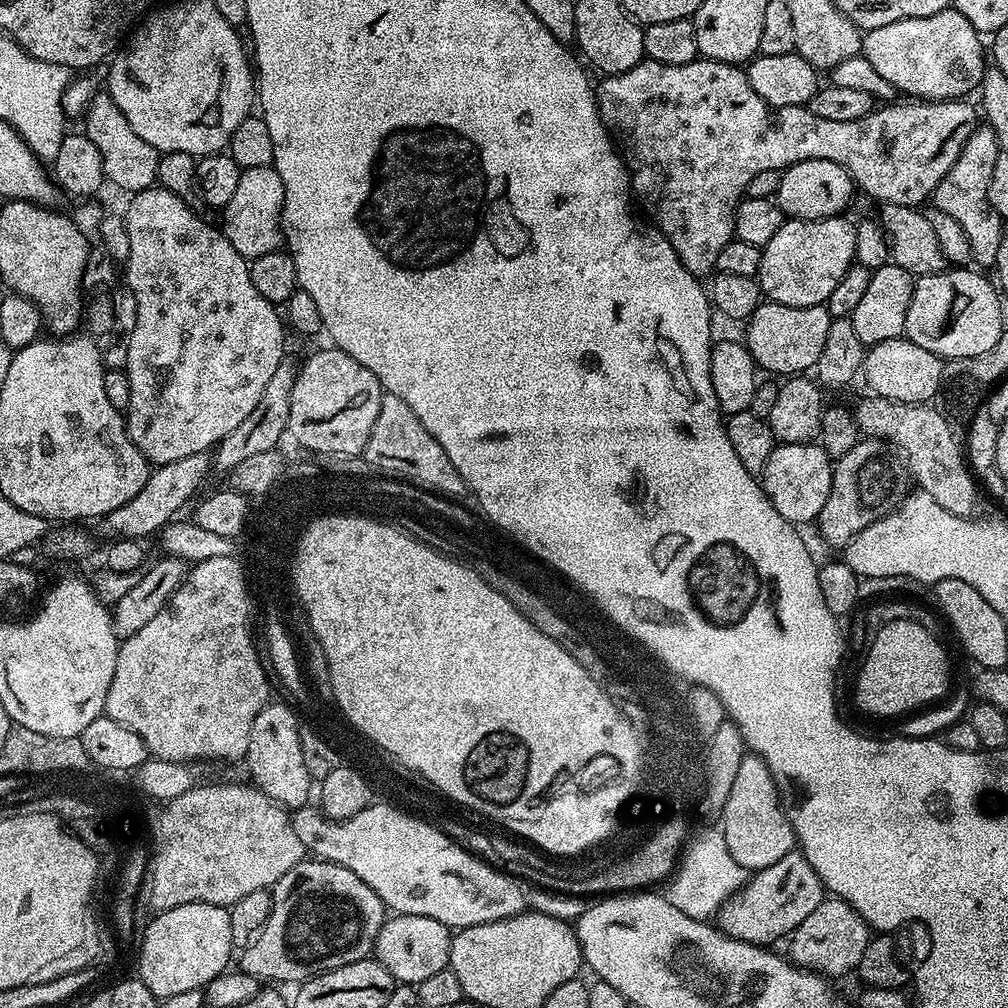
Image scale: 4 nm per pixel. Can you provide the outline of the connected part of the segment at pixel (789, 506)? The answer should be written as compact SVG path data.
M819 443L781 444L773 447L770 458L766 458L766 466L762 473L764 493L770 498L774 510L782 514L782 518L791 524L803 526L819 521L822 506L826 506L826 498L830 498L832 470L834 461L826 454Z

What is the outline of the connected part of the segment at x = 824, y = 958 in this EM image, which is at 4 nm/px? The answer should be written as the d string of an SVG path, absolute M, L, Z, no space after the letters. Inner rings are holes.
M836 897L826 898L792 933L788 956L797 967L817 972L826 978L844 976L859 967L862 953L871 937L868 924L848 903Z

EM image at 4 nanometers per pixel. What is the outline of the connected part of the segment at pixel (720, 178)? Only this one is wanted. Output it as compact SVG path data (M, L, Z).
M645 58L630 70L605 75L601 80L604 81L601 84L597 83L594 88L596 105L600 111L601 118L604 119L605 128L608 129L613 141L615 141L619 151L622 153L622 159L628 169L633 197L638 201L639 207L641 204L648 211L649 217L647 216L647 219L660 229L660 233L670 242L670 246L674 246L682 266L686 266L686 270L690 270L698 278L704 278L704 275L707 277L715 269L722 246L726 246L726 242L730 242L734 238L736 231L736 207L740 205L741 200L745 199L748 183L750 178L754 178L754 174L758 174L762 170L780 172L790 167L790 165L797 164L803 160L838 162L838 166L842 166L850 174L853 185L859 191L861 188L866 195L873 196L876 202L915 208L923 205L923 200L927 201L931 197L932 192L938 186L938 182L942 182L942 178L946 178L950 166L954 166L954 162L958 160L958 154L962 154L970 134L978 127L977 105L975 103L973 103L974 105L967 104L969 101L964 98L934 100L931 102L906 102L910 104L896 104L897 102L892 102L887 106L877 107L870 114L866 114L866 118L854 118L854 122L830 122L827 118L815 116L806 106L772 108L762 98L758 98L758 94L754 94L754 86L750 86L747 71L743 67L703 58L691 60L682 66L666 66L662 62L654 62Z

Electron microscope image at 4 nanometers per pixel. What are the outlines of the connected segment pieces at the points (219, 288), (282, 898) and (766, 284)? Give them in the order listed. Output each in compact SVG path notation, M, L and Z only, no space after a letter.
M153 186L141 192L131 193L128 209L123 209L126 234L130 240L130 254L126 261L128 268L128 288L132 291L132 300L136 303L136 321L132 324L132 333L128 336L128 365L126 371L130 382L130 402L126 409L126 423L128 436L134 446L144 455L145 460L159 466L169 464L178 458L186 458L190 454L208 452L220 443L225 436L229 436L234 429L258 406L270 378L274 378L274 370L278 370L280 361L285 359L284 328L282 316L277 309L258 290L254 290L249 261L230 246L219 227L207 224L194 209L188 205L189 201L182 196L175 196L170 190L161 186Z
M305 858L270 889L272 909L252 943L243 949L239 971L261 982L303 982L319 972L369 959L386 919L382 898L341 864Z
M843 215L831 216L825 220L785 219L784 225L766 242L760 253L758 283L761 293L771 303L782 306L818 306L827 305L834 286L842 282L846 270L851 268L856 258L856 224L844 220Z

